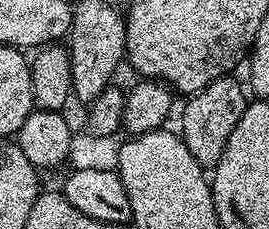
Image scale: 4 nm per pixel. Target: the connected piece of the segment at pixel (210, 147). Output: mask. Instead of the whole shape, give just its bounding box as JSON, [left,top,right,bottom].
[178,75,249,171]

